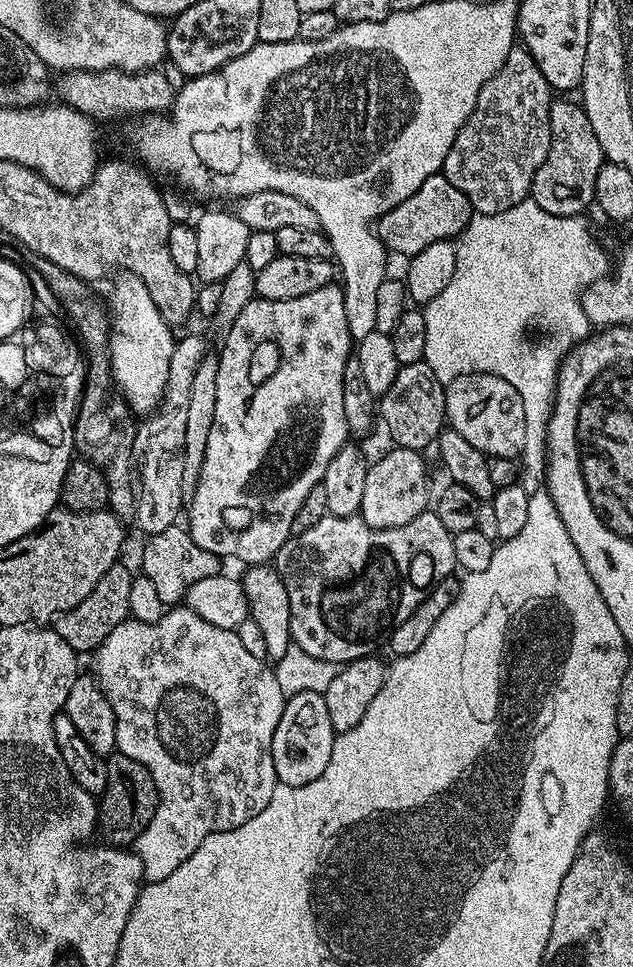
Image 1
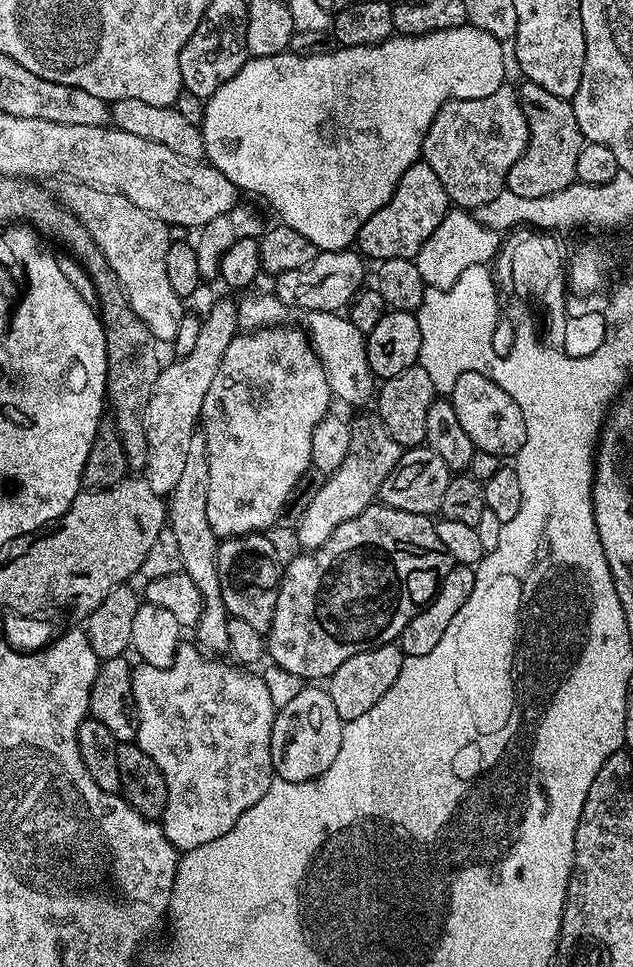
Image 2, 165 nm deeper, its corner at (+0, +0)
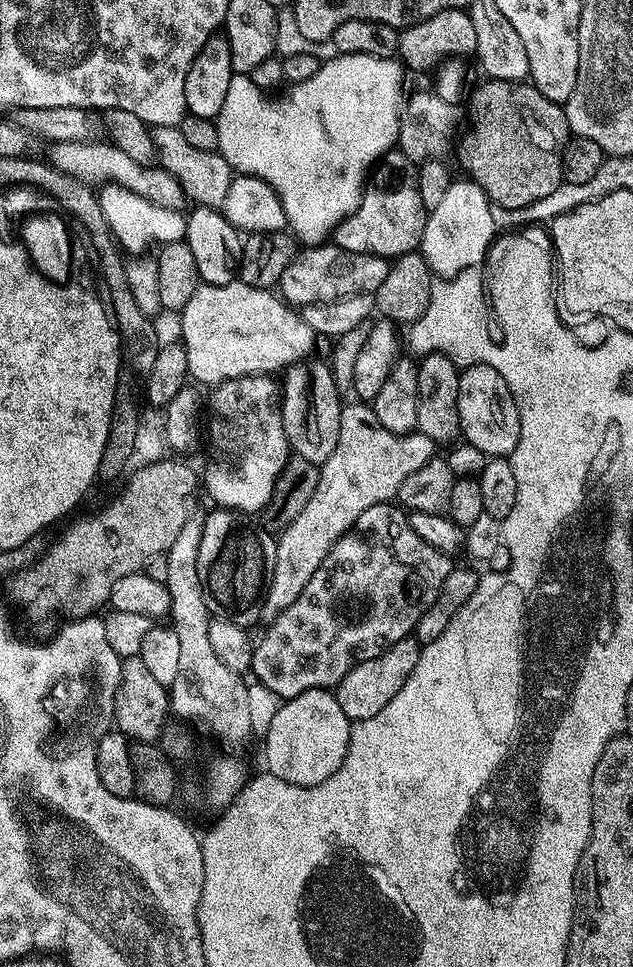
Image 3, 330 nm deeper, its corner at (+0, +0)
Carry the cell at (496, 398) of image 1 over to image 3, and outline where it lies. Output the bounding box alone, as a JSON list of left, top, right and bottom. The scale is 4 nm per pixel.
[458,364,520,458]

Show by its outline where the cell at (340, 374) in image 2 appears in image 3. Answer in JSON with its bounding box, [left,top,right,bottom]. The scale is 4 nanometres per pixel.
[178,282,314,386]

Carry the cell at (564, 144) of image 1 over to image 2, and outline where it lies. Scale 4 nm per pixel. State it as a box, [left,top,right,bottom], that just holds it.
[506,82,586,198]

